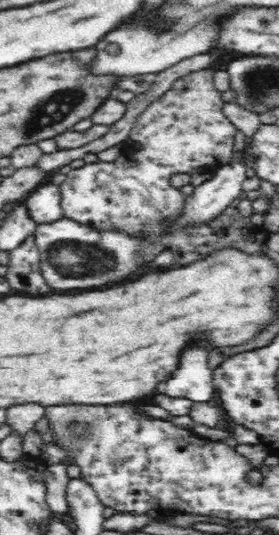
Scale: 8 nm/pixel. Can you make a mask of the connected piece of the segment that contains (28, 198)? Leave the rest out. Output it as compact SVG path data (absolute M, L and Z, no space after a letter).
M50 183L40 185L22 198L19 203L26 209L31 221L36 222L37 225L45 225L63 217L60 195L58 187Z

